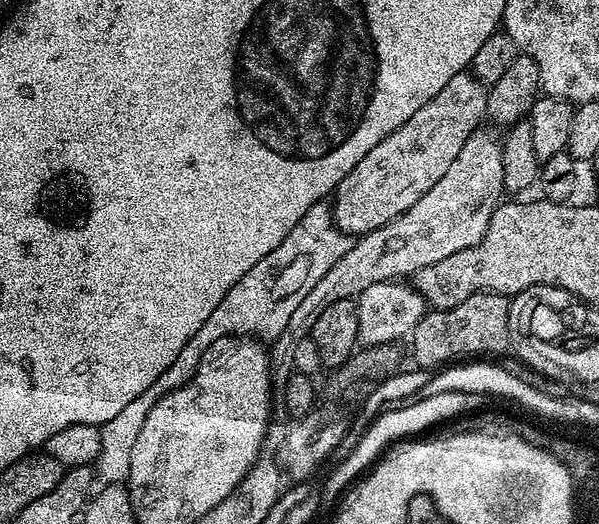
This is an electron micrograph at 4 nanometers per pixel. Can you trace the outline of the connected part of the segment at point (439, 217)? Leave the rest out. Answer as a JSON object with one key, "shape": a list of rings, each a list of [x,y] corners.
{"shape":[[[486,128],[475,130],[472,136],[468,136],[468,144],[464,144],[464,148],[460,148],[460,155],[456,156],[451,167],[444,172],[444,176],[412,208],[406,210],[400,217],[394,218],[388,225],[361,235],[351,245],[348,252],[316,282],[315,287],[304,296],[303,300],[300,300],[299,307],[292,312],[287,327],[271,343],[268,357],[270,360],[271,385],[275,391],[281,392],[286,389],[287,382],[295,371],[294,364],[298,343],[309,337],[310,330],[315,326],[317,317],[324,312],[325,308],[328,308],[329,304],[340,299],[356,298],[360,292],[366,291],[372,284],[398,280],[413,275],[422,267],[439,263],[445,257],[452,256],[453,252],[462,251],[464,248],[475,246],[480,242],[484,232],[487,231],[491,214],[495,207],[499,205],[503,197],[501,194],[504,194],[505,191],[502,145],[499,135],[497,138],[496,135],[489,134]]]}

